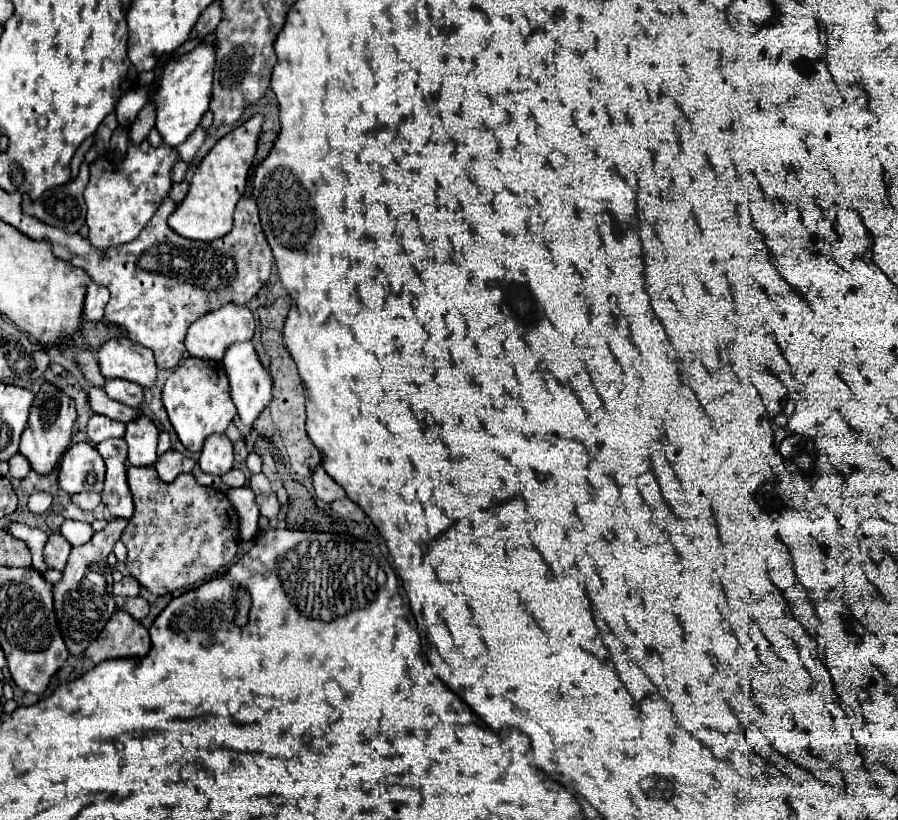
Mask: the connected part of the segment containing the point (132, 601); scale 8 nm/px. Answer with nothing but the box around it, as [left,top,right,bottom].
[116,597,148,619]

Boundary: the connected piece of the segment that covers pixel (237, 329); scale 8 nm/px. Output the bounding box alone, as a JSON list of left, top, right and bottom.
[186,305,256,361]

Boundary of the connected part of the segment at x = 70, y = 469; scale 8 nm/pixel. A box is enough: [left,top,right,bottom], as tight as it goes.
[58,443,104,495]

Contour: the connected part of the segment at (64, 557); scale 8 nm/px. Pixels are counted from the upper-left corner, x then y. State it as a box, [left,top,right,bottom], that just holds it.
[44,533,72,571]

